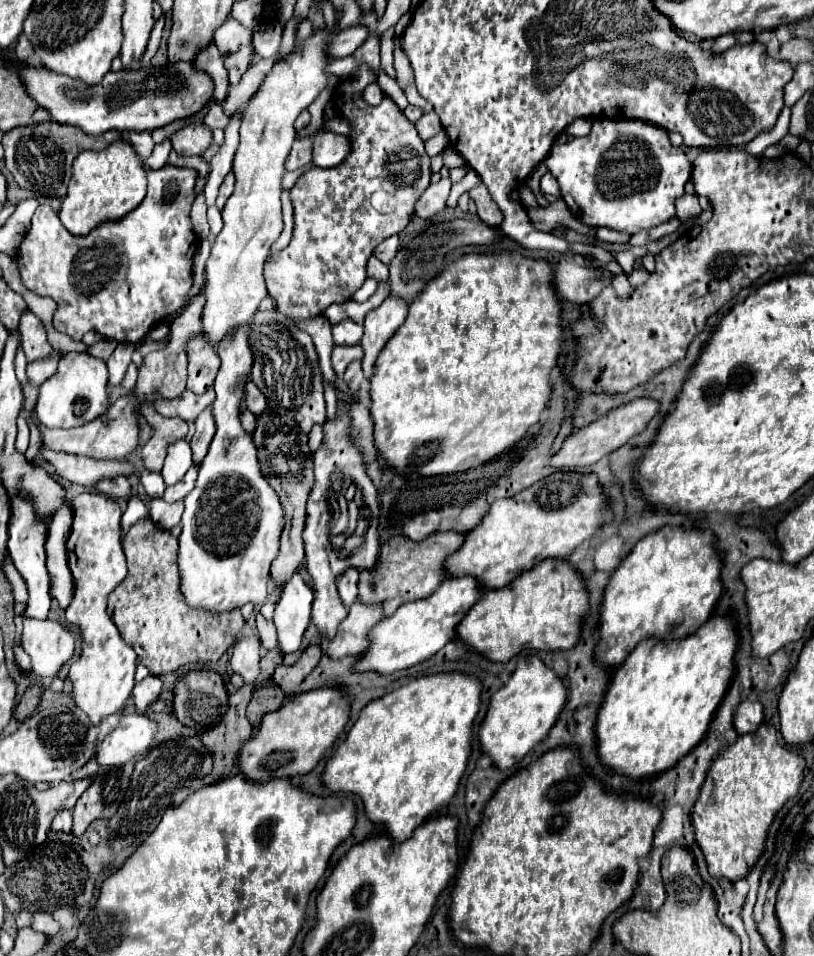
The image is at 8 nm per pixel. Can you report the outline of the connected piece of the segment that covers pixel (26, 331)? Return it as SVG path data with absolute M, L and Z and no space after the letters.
M26 310L20 318L20 326L18 332L22 336L22 348L26 352L28 362L32 360L40 360L46 358L52 352L52 346L46 340L46 330L42 326L42 322L30 312Z

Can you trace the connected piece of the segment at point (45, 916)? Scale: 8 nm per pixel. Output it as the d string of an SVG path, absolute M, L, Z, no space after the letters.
M38 912L38 914L34 914L32 928L38 930L38 932L42 932L42 934L46 934L48 938L60 932L60 926L58 926L58 922L54 922L54 918L52 918L50 912Z

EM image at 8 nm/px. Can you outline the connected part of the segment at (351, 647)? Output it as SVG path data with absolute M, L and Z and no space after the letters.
M354 602L348 610L348 618L340 624L332 640L322 638L320 646L330 658L342 658L348 654L362 654L370 646L370 630L384 618L382 606L370 606Z

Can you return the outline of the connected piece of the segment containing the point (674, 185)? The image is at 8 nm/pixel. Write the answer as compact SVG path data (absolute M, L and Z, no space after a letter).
M596 118L592 132L584 138L572 138L562 146L554 146L544 160L548 170L560 184L560 192L570 212L584 220L592 228L612 228L626 234L636 234L640 230L650 230L676 216L676 196L684 194L684 184L692 176L692 164L688 162L682 148L670 144L668 132L642 120L610 120Z

